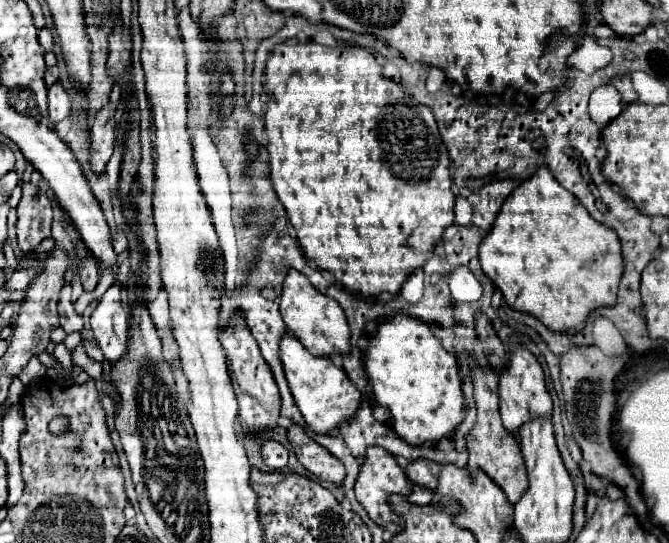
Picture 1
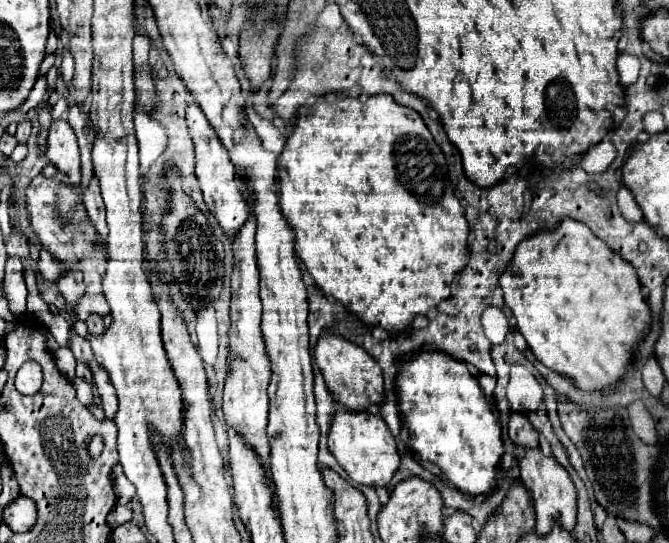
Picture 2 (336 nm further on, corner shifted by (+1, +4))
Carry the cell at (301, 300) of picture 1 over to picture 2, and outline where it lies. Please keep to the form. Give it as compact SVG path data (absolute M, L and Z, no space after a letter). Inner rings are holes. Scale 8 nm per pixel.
M322 333L316 345L316 365L324 375L326 387L332 393L334 401L348 411L368 411L370 405L382 405L384 401L384 377L380 365L356 343L348 343L340 335Z

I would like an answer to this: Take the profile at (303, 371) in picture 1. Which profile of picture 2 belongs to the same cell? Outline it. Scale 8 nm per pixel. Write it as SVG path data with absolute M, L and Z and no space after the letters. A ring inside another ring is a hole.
M338 407L328 435L328 449L356 483L368 487L388 487L400 467L398 445L384 419L374 413L346 413Z

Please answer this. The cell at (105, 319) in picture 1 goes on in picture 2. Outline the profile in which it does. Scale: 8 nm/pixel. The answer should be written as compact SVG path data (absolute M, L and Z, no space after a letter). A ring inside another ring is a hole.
M94 177L90 181L90 185L82 191L82 201L84 201L84 207L90 215L90 219L94 221L94 227L98 229L98 233L102 237L106 237L106 213L104 213L104 201L102 201L102 195L100 195L100 185L98 185L98 179Z

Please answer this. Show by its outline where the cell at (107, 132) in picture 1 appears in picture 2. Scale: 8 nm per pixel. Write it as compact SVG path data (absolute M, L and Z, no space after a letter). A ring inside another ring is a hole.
M76 271L76 273L70 273L70 275L62 277L58 281L58 287L60 287L60 293L62 293L64 301L72 307L72 311L76 315L76 303L86 293L86 287L84 287L84 281L82 281L82 273Z

